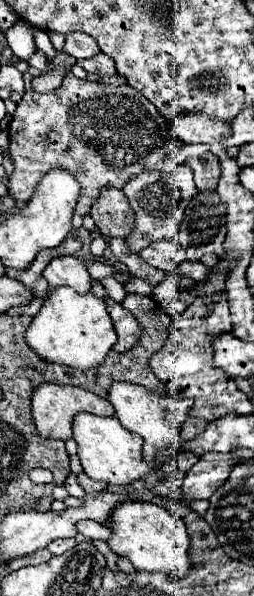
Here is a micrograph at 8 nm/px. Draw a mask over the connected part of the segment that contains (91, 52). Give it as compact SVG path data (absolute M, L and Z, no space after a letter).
M70 33L70 35L66 35L66 43L64 43L62 51L70 53L76 59L90 59L90 57L100 53L98 43L86 33Z

